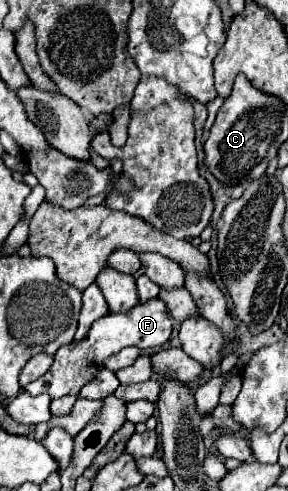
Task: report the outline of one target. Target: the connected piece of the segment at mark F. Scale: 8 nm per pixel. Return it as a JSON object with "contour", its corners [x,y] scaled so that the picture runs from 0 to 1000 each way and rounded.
{"contour":[[[556,607],[514,611],[500,619],[472,619],[465,627],[451,627],[444,635],[424,635],[424,640],[382,635],[375,644],[354,644],[347,652],[333,652],[319,660],[313,676],[299,680],[299,688],[285,697],[264,697],[264,701],[250,697],[236,705],[215,705],[188,721],[181,749],[153,766],[139,766],[111,782],[97,782],[83,794],[97,794],[111,807],[160,798],[160,802],[174,802],[174,811],[271,802],[278,790],[326,770],[326,758],[340,758],[361,745],[361,733],[375,725],[403,721],[410,713],[424,713],[438,705],[479,705],[493,713],[549,709],[590,688],[590,676],[597,676],[597,652],[583,644],[576,619]]]}

